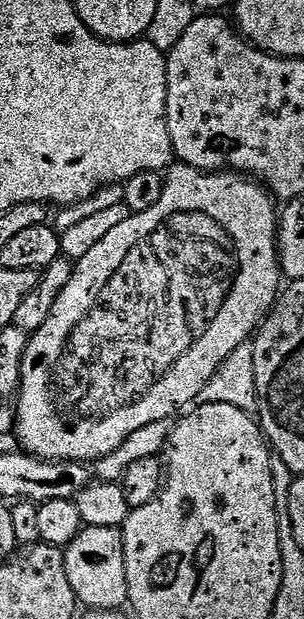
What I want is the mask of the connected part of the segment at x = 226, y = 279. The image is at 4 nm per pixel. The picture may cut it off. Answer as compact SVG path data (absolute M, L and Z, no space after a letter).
M174 163L169 166L168 172L165 174L166 182L164 183L164 193L160 195L159 202L149 209L147 213L136 213L125 217L118 225L117 229L108 231L100 240L93 242L89 246L90 249L78 261L78 266L74 269L74 274L69 278L65 278L64 284L56 303L52 307L52 311L48 315L48 319L44 319L44 323L40 328L33 330L29 334L26 349L20 354L20 362L22 361L22 390L19 391L18 397L16 393L16 433L18 429L18 441L23 450L33 453L34 456L43 459L57 459L59 461L77 461L79 463L93 463L99 457L106 457L112 451L116 451L116 447L120 447L124 443L124 439L128 439L128 435L132 435L140 427L144 427L147 418L151 415L158 415L161 409L174 409L177 405L189 406L193 397L202 397L206 392L206 384L214 378L214 373L224 363L224 359L228 359L228 355L232 355L232 351L236 351L236 347L247 344L248 338L257 330L260 322L265 318L266 314L274 308L276 298L280 293L280 286L284 281L282 271L282 262L278 260L278 221L276 220L276 209L274 213L274 205L276 201L268 192L265 184L259 183L257 180L251 179L246 175L235 175L230 171L207 171L198 169L194 165L185 163Z

